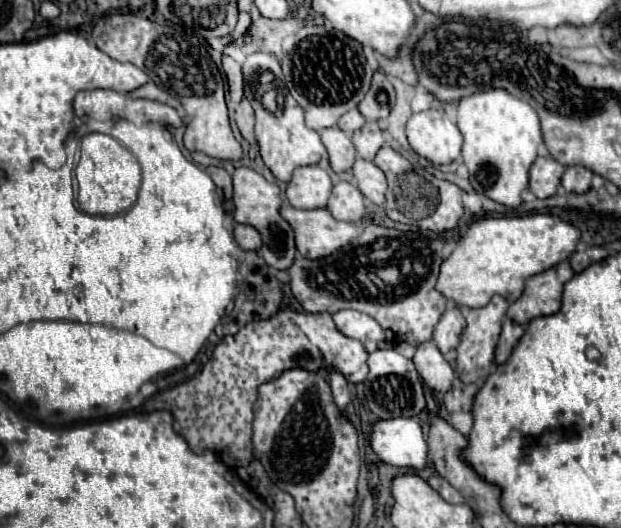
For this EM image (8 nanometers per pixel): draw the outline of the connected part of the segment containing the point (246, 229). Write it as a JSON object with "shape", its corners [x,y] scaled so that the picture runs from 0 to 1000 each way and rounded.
{"shape":[[[378,424],[375,443],[378,443],[378,451],[391,473],[417,473],[420,470],[420,447],[407,428]]]}

